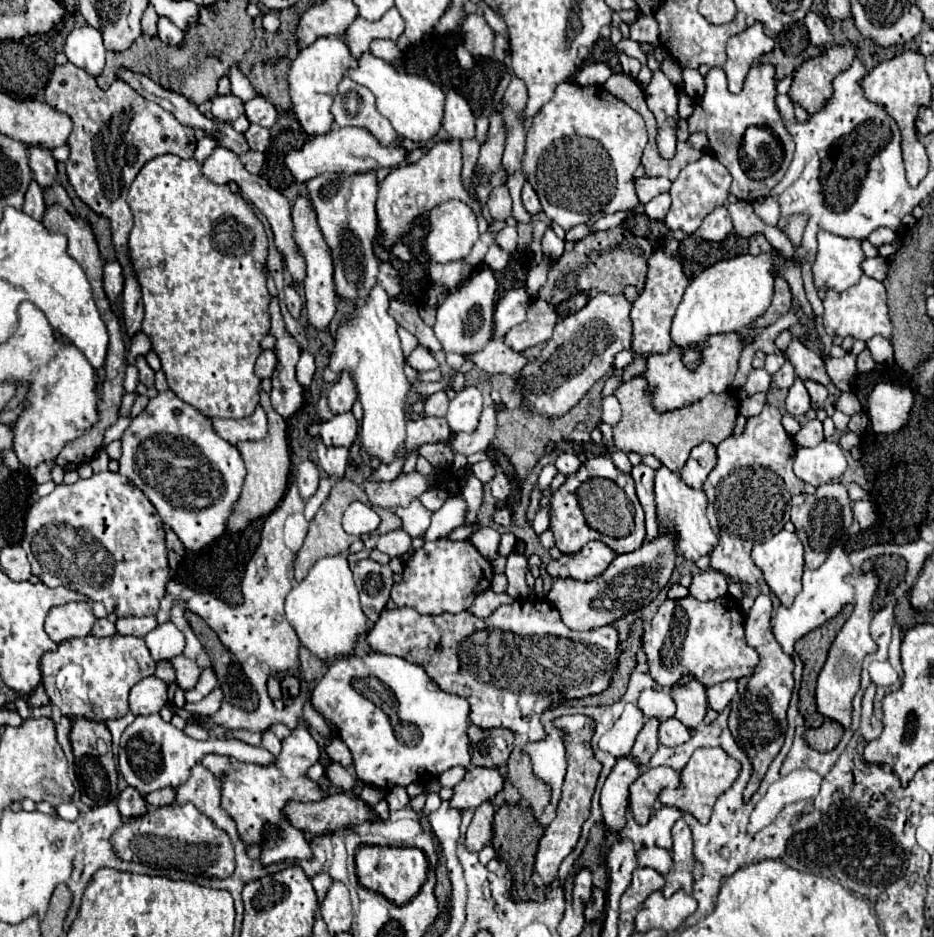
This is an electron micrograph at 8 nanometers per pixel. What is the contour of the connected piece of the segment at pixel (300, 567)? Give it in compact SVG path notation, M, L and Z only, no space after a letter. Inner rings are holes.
M346 478L338 480L338 482L334 484L334 488L330 490L328 498L324 500L324 504L318 508L316 516L312 518L310 528L308 528L308 536L306 536L302 548L300 548L298 554L296 554L296 560L294 560L294 578L296 578L296 582L302 582L302 578L306 578L308 570L314 566L316 560L326 558L326 556L336 556L336 554L346 554L346 552L348 552L352 538L350 538L350 534L346 534L346 532L342 530L340 518L342 518L344 510L346 510L354 500L366 502L364 490L362 490L358 484L354 484L354 482L346 480Z

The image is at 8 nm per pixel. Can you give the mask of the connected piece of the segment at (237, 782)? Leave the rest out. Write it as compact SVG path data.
M298 726L294 732L282 740L282 752L270 766L240 762L230 756L206 754L202 766L222 780L222 810L236 822L240 840L250 846L260 846L260 866L272 866L282 860L312 860L312 840L310 836L292 826L284 818L284 808L288 802L318 802L328 794L308 778L308 768L320 760L320 746L308 728Z

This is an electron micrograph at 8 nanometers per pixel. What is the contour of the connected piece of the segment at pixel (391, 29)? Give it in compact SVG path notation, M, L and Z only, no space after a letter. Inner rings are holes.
M354 22L344 30L340 36L346 46L350 46L350 54L358 60L364 52L368 52L368 46L376 38L388 38L398 40L398 36L404 32L404 26L354 26Z

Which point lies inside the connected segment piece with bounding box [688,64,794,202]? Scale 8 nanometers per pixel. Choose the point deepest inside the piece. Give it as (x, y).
(723, 117)

